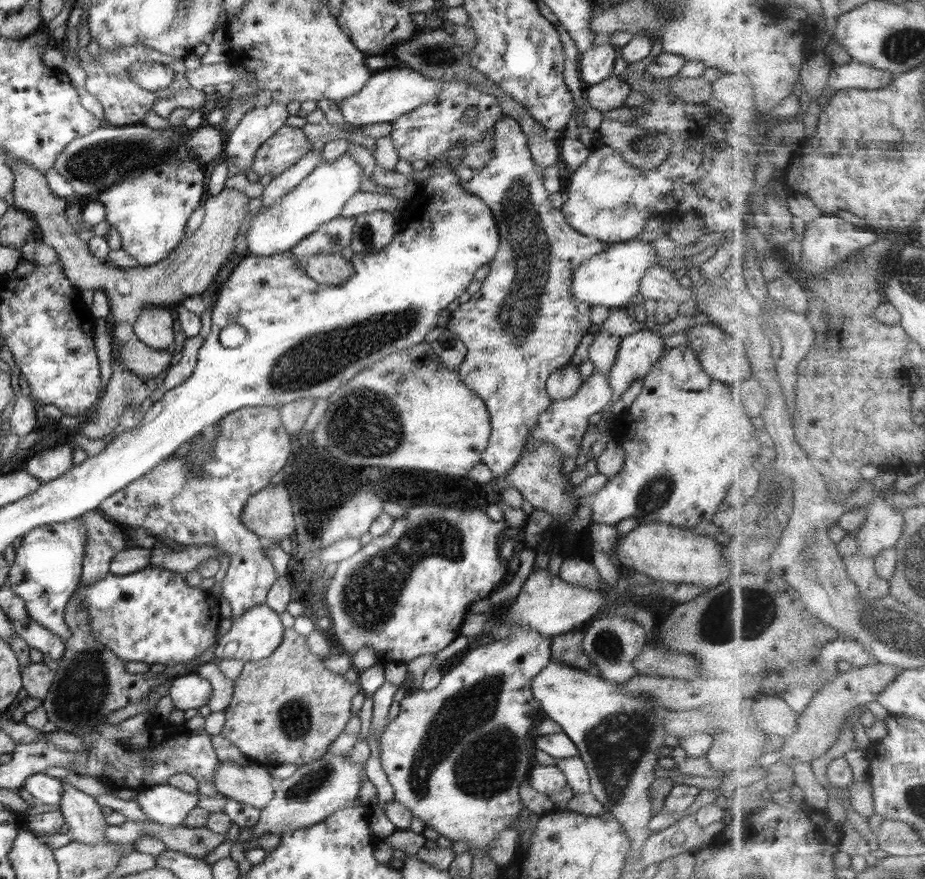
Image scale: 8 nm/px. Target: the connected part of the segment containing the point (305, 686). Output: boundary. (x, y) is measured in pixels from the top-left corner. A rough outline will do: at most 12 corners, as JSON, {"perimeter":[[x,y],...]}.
{"perimeter":[[286,631],[220,734],[251,762],[328,751],[361,691]]}

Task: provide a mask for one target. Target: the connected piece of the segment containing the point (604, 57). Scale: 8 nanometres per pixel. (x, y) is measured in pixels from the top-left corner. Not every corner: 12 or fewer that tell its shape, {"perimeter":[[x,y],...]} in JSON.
{"perimeter":[[608,41],[579,54],[585,86],[614,74],[616,47]]}

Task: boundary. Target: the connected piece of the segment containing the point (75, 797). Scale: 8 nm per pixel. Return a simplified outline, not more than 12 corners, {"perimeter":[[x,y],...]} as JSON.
{"perimeter":[[62,780],[58,805],[71,840],[110,843],[98,801]]}

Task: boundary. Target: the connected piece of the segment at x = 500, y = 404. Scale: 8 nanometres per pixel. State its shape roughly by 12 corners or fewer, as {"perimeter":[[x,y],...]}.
{"perimeter":[[504,115],[467,192],[494,214],[482,297],[445,328],[504,478],[592,321],[576,268],[612,244],[552,207]]}

